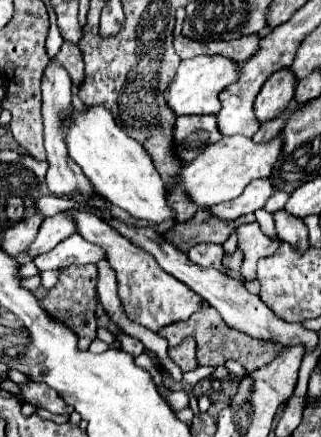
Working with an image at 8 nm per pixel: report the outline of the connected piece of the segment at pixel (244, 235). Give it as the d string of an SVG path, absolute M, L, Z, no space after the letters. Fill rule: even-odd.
M249 223L249 225L239 225L239 249L245 253L243 265L241 265L241 275L245 279L255 279L255 269L257 261L261 257L269 257L273 251L279 249L283 243L279 237L267 237L259 223Z

